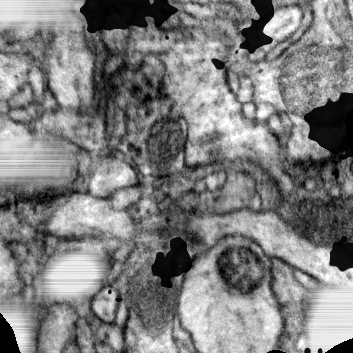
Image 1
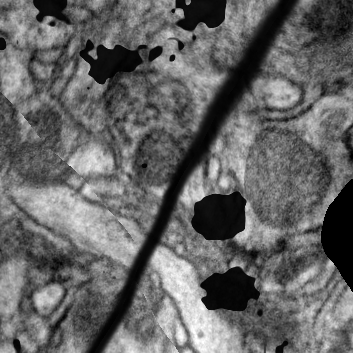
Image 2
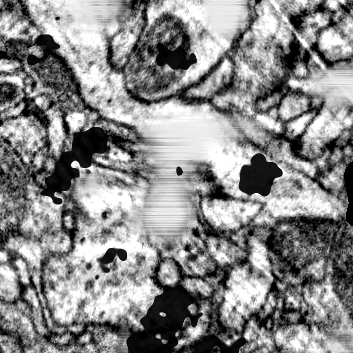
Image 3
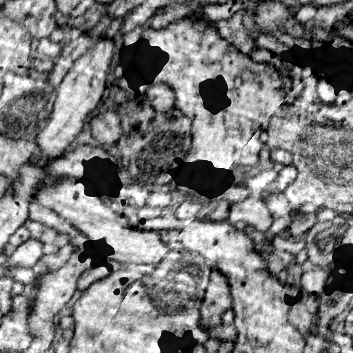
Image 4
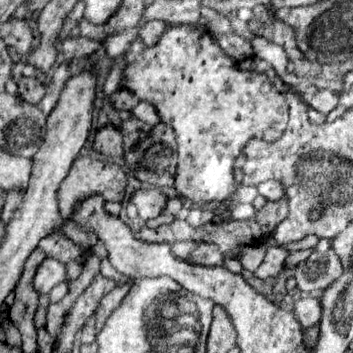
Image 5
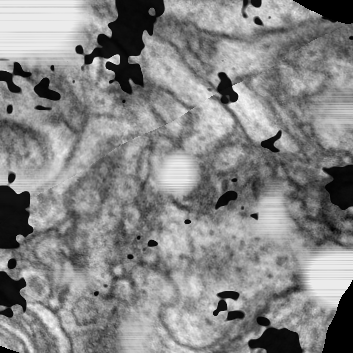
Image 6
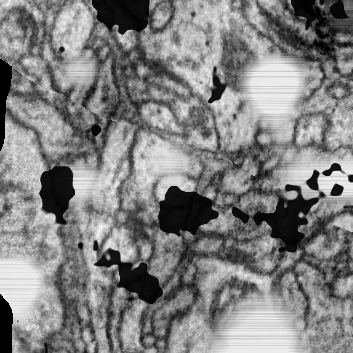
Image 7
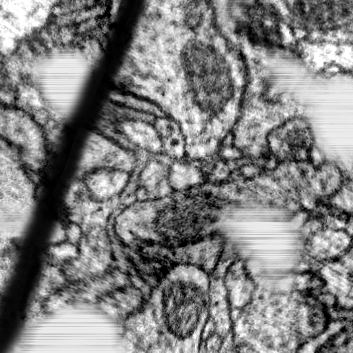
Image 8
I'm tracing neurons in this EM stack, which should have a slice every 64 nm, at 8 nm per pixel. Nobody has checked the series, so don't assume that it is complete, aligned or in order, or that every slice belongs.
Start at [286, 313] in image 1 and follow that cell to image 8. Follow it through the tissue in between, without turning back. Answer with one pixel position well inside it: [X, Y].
[241, 291]

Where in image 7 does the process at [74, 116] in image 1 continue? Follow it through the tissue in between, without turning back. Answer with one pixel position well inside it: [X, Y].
[158, 116]

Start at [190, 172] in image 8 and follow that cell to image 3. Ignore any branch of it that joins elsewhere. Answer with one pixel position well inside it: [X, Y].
[203, 187]

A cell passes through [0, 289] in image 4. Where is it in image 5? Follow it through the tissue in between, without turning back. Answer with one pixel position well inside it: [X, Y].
[26, 300]

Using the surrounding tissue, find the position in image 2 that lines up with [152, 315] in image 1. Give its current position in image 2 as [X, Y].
[86, 324]

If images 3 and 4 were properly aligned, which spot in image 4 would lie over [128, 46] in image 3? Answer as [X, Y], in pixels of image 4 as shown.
[209, 293]

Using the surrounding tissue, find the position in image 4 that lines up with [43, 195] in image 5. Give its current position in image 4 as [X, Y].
[34, 178]

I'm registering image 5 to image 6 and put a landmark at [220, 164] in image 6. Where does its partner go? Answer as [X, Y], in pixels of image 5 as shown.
[125, 155]

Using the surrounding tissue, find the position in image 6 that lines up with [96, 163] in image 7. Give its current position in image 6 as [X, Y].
[198, 77]

